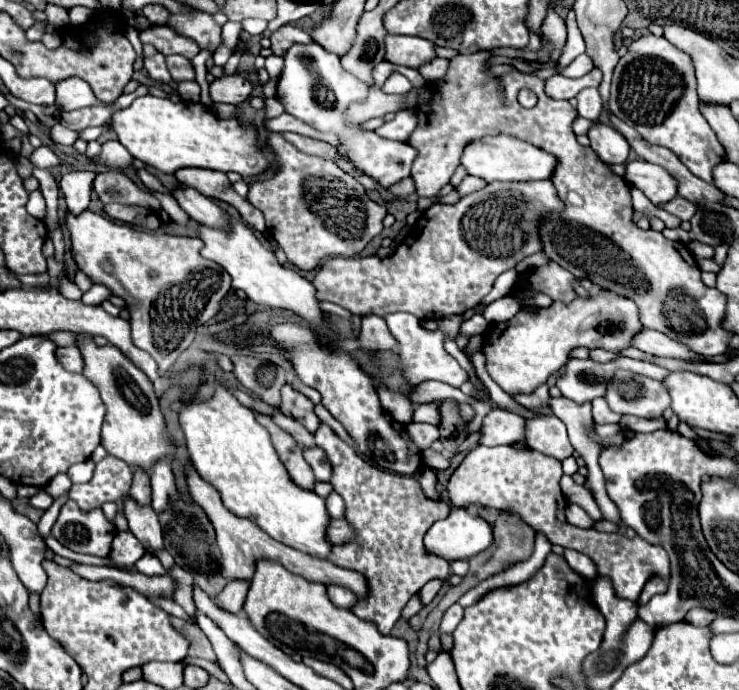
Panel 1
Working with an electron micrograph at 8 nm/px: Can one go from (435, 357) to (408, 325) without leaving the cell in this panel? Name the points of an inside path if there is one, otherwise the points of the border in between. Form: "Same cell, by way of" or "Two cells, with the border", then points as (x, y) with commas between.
Same cell, by way of (425, 340)

